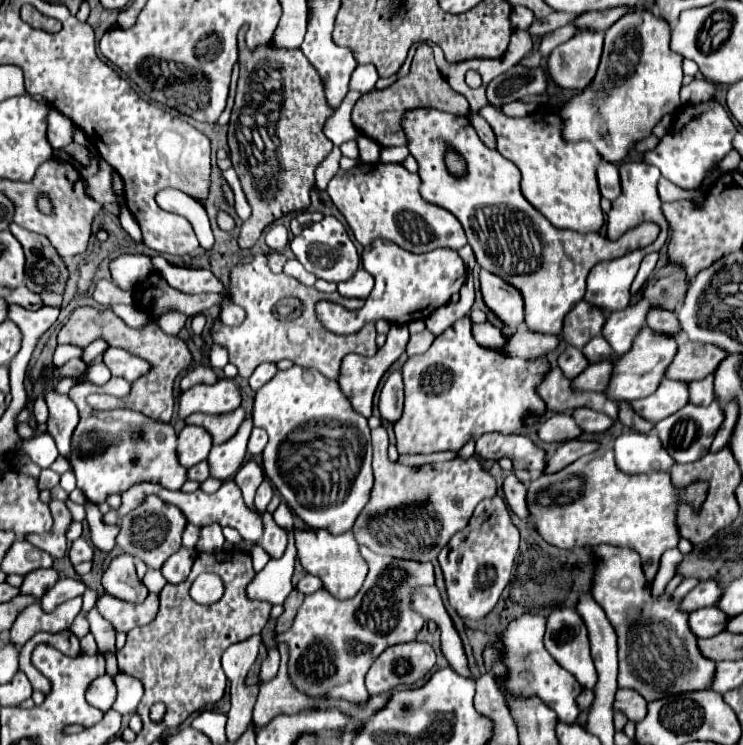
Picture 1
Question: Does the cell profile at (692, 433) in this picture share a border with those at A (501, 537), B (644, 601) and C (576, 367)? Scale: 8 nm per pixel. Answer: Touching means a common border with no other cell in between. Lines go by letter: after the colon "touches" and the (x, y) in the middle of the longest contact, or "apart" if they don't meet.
A: apart
B: apart
C: apart

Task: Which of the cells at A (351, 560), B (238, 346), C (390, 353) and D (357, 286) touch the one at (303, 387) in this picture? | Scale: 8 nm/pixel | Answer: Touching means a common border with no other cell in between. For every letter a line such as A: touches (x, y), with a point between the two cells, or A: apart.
A: touches (328, 531)
B: touches (315, 369)
C: touches (349, 401)
D: apart

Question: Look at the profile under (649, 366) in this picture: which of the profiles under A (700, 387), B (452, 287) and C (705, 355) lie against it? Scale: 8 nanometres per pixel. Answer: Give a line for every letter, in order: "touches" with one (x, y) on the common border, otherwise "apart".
A: apart
B: apart
C: touches (672, 360)

